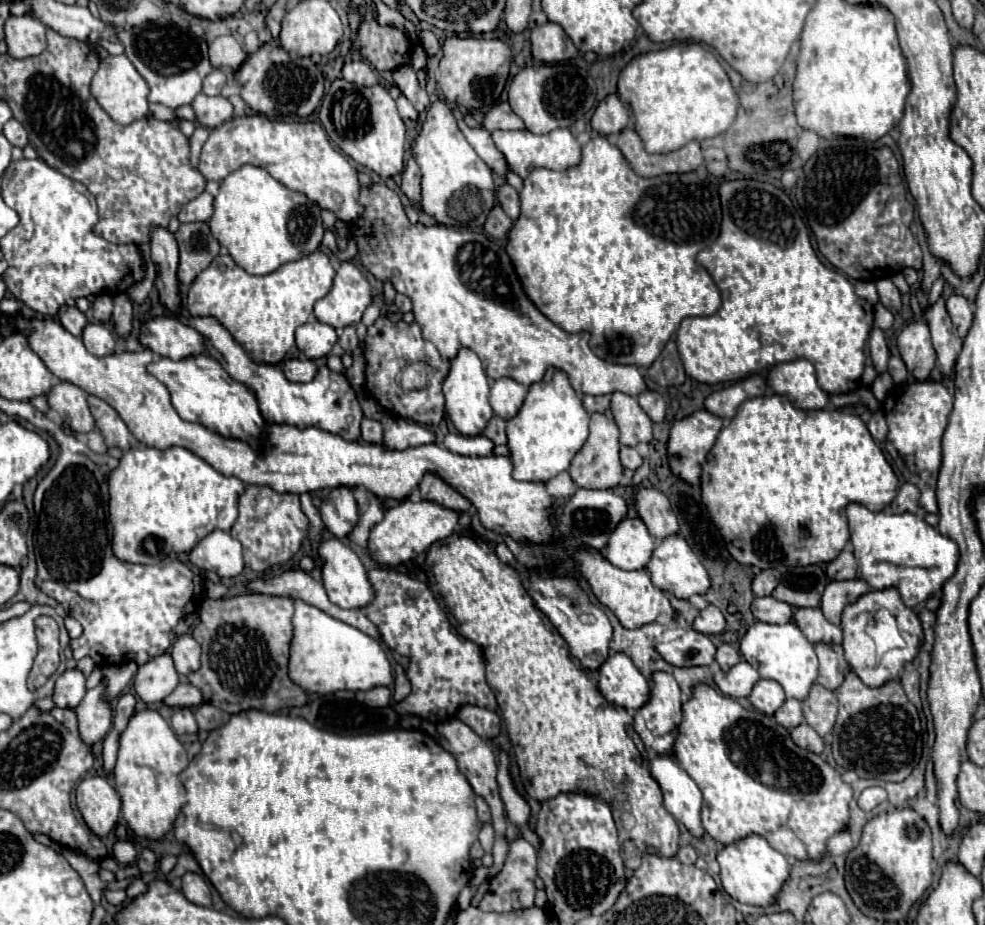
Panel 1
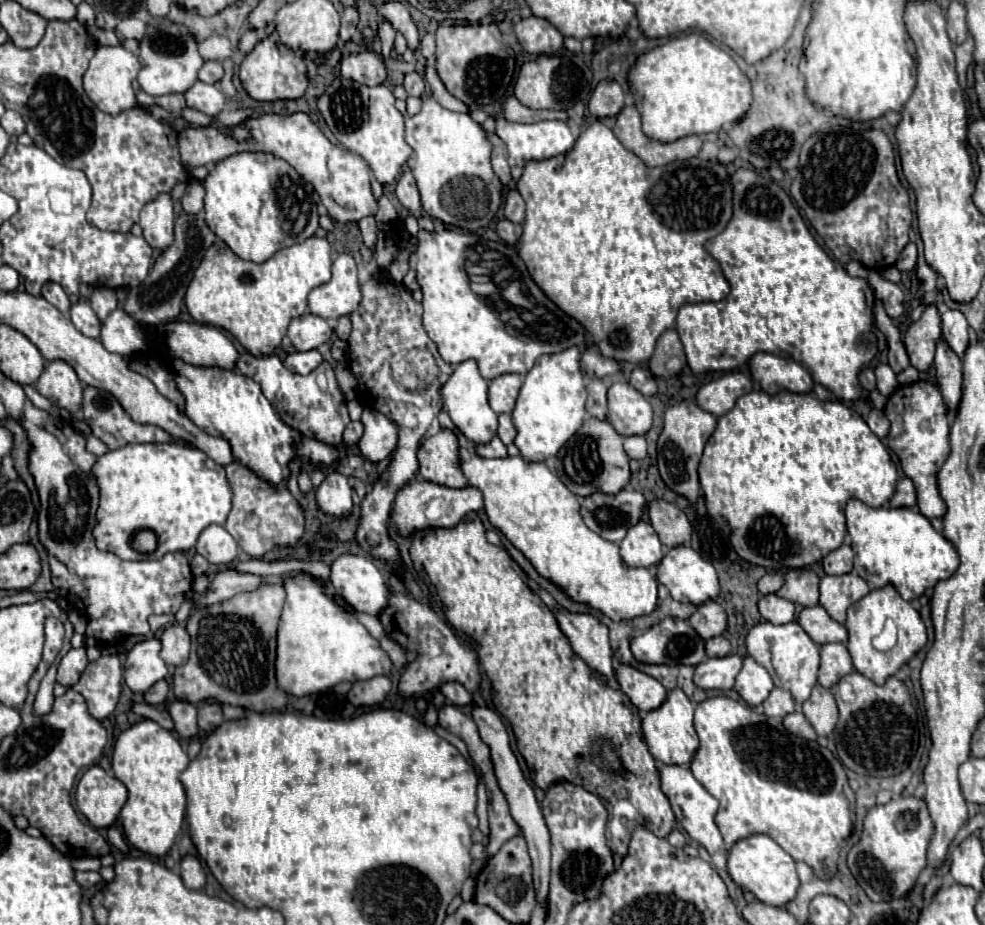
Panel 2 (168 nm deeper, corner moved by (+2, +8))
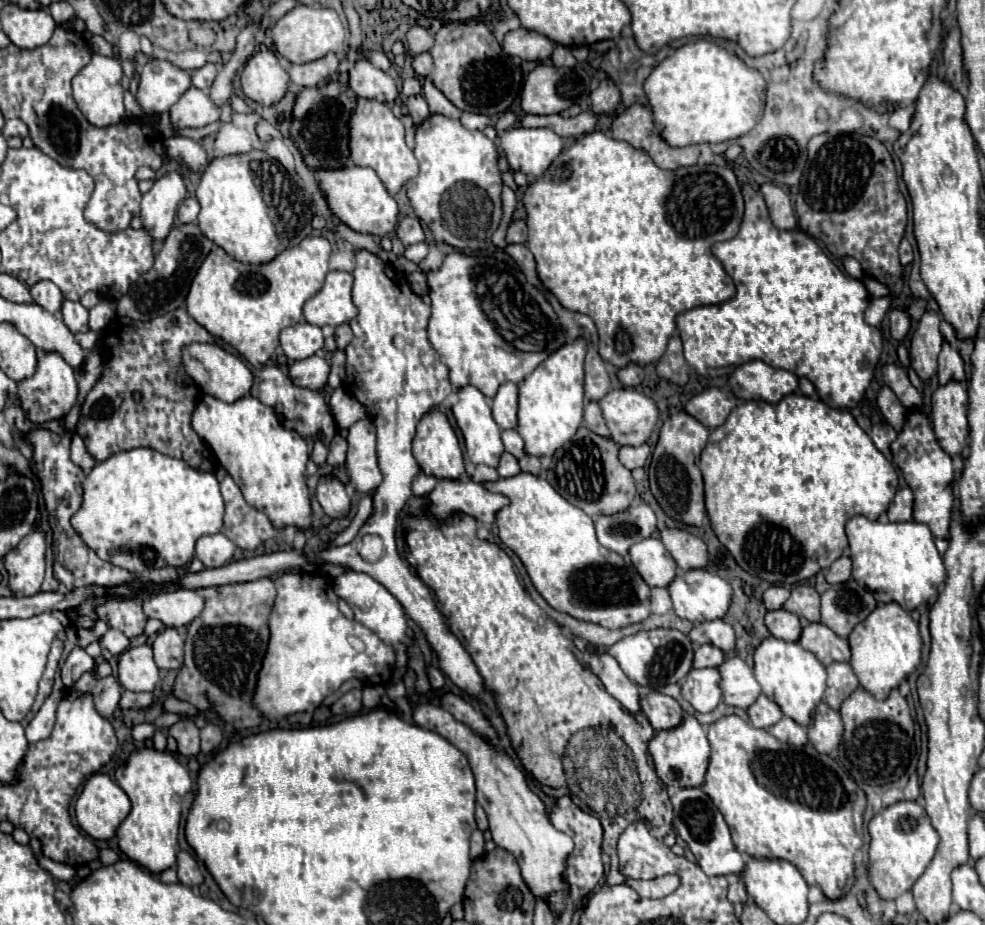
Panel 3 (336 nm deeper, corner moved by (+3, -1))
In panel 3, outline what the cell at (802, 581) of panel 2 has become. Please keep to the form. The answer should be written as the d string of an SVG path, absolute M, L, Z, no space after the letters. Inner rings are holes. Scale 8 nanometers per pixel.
M798 584L792 588L792 594L786 600L784 610L800 618L806 618L808 622L818 622L820 620L820 594L808 584Z

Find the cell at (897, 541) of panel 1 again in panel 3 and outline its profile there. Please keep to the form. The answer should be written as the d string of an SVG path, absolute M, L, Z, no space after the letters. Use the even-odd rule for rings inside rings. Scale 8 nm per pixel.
M852 516L846 524L846 536L850 542L852 578L868 588L880 604L898 602L904 610L914 610L932 600L946 580L942 556L926 524L914 520L882 524L866 516Z

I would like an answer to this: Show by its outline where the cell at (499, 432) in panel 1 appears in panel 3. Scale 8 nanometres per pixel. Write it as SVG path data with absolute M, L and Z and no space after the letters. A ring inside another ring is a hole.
M504 430L502 432L502 442L504 442L504 448L512 456L516 456L516 458L524 456L524 440L520 438L520 434L516 430Z

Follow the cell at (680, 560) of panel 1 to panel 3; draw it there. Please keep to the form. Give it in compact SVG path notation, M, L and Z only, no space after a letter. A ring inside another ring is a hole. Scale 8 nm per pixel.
M702 568L674 576L668 592L674 602L674 612L690 622L724 618L732 596L726 580Z

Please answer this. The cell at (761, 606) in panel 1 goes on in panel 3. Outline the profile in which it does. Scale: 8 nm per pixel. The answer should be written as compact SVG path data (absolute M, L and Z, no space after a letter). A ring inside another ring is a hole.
M770 610L766 612L766 628L770 630L770 634L774 638L780 638L780 640L786 640L786 642L796 642L800 638L800 632L802 632L802 626L800 626L800 620L796 614L792 612L786 612L786 610Z

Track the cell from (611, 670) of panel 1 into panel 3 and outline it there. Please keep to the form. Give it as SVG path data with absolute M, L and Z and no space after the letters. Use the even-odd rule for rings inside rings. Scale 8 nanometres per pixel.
M648 692L646 696L640 696L640 708L654 730L674 728L684 716L678 702L662 692Z

